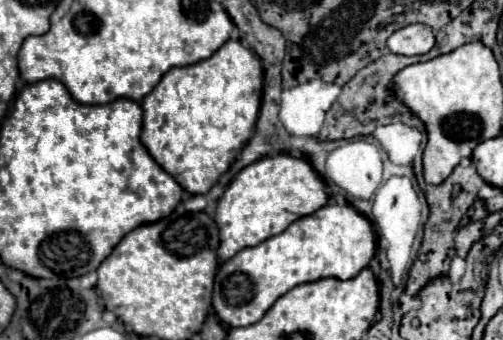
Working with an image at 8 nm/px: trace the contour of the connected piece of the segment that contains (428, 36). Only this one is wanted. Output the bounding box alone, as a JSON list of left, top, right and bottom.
[387,25,435,55]

